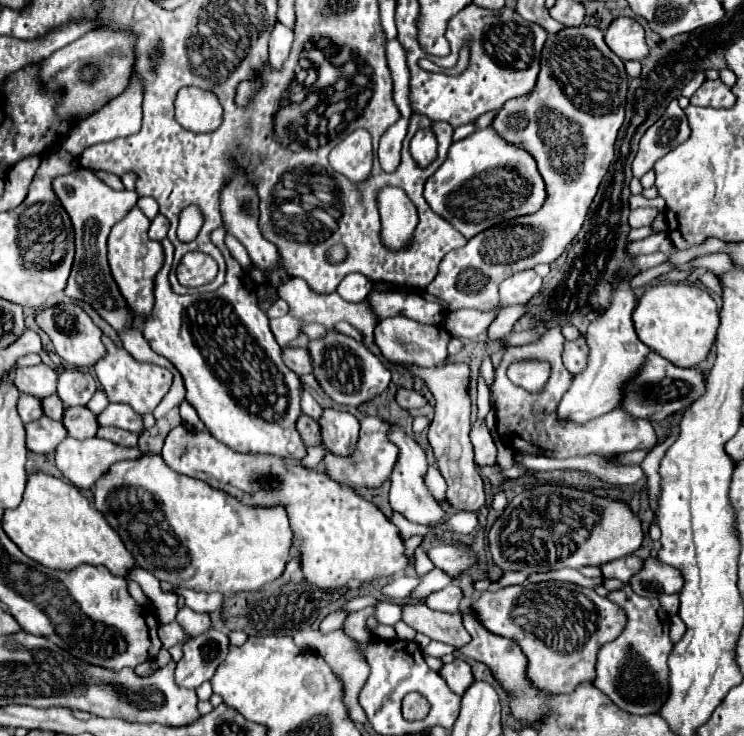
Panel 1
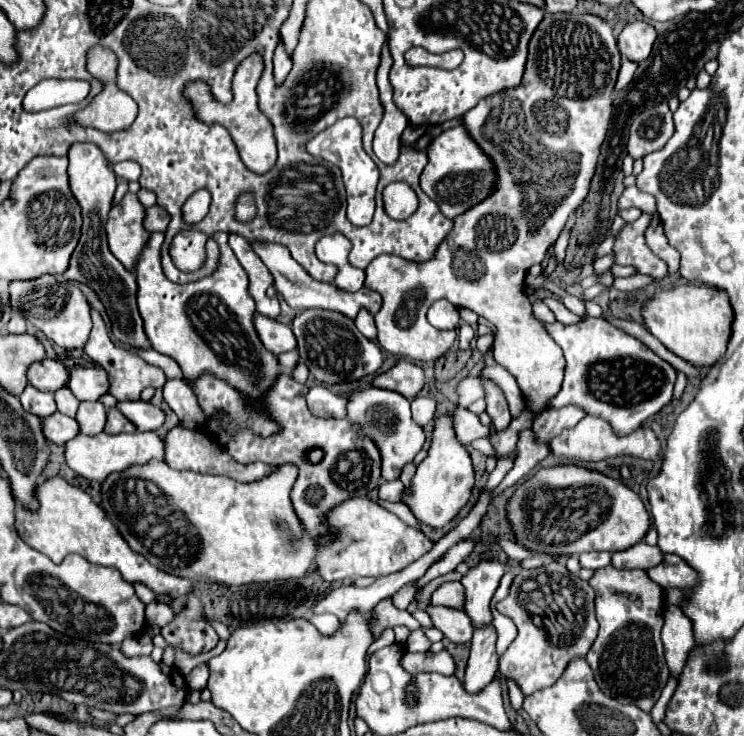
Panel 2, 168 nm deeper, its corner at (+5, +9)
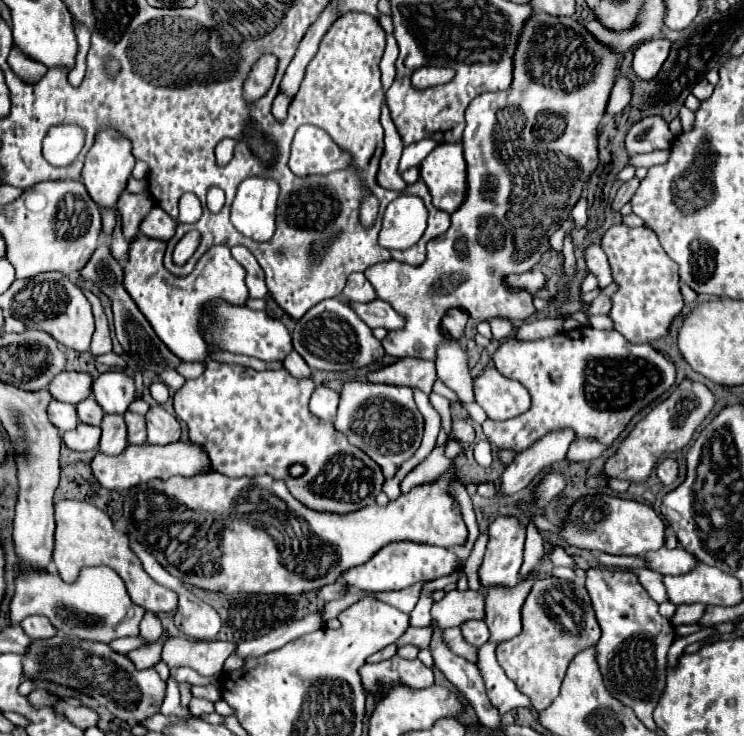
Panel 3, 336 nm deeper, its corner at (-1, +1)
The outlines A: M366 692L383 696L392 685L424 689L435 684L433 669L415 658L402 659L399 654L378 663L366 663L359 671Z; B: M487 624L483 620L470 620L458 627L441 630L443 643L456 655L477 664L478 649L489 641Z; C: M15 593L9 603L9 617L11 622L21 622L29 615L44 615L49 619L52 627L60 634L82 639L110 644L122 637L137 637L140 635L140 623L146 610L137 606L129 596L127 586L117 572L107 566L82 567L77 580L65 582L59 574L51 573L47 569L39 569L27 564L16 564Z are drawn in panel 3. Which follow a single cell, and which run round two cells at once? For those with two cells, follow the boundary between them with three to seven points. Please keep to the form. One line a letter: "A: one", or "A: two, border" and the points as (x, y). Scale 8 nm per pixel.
A: one
B: two, border (458, 626), (460, 635), (477, 649)
C: one

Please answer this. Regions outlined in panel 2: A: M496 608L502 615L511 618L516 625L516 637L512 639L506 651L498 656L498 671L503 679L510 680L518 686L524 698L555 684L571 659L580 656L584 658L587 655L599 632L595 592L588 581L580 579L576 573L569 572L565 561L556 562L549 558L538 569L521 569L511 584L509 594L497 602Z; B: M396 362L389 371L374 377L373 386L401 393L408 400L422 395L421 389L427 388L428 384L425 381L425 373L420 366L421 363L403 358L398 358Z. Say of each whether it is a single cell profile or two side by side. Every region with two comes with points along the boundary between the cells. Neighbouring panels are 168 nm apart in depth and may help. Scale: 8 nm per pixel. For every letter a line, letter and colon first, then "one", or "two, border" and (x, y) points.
A: one
B: one

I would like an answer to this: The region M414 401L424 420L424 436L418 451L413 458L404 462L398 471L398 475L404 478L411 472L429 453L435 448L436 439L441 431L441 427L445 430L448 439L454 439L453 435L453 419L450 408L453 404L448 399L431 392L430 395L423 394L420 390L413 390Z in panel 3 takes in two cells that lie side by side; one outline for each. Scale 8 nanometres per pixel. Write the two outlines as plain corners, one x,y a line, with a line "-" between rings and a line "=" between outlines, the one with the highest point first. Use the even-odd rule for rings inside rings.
413,390
414,401
424,420
424,436
418,451
413,458
404,462
398,471
398,475
404,478
411,472
429,453
435,448
436,439
441,431
442,420
435,407
431,405
431,401
427,394
423,394
420,390
=
431,392
428,395
429,400
431,401
431,405
435,407
435,410
439,413
441,420
442,420
442,428
445,430
448,439
454,439
453,435
453,419
454,415
451,416
450,408
453,409
453,404
450,403
448,399
442,397
442,395
437,395
435,392

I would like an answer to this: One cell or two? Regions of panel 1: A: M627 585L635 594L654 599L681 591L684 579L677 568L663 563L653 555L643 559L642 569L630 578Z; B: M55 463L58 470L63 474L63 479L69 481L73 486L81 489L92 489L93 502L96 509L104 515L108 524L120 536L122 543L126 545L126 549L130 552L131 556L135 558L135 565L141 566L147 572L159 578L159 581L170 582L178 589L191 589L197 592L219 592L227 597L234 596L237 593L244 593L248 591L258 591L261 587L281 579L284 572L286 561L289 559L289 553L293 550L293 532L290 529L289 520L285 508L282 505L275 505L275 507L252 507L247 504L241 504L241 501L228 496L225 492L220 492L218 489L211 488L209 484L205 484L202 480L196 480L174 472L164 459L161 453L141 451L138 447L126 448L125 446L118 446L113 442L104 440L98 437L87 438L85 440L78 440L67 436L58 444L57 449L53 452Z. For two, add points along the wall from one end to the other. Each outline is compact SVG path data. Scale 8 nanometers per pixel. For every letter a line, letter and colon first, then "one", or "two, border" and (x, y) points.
A: one
B: two, border (142, 452), (134, 459), (115, 462), (93, 484), (92, 489)

